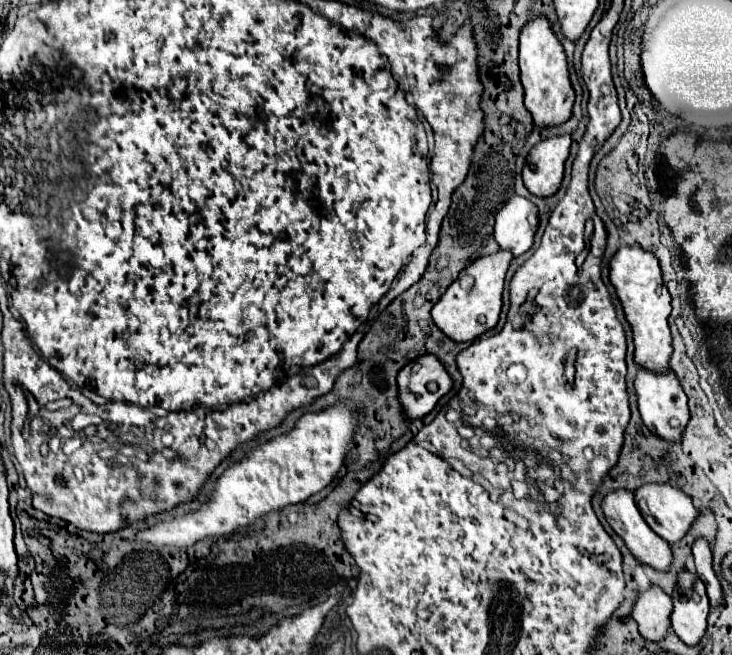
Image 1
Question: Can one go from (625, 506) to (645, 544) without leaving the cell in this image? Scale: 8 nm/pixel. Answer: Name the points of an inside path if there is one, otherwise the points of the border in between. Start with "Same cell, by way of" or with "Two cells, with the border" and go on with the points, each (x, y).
Same cell, by way of (633, 531)

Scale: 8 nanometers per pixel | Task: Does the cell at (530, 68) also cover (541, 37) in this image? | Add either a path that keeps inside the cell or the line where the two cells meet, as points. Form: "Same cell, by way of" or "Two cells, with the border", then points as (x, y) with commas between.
Same cell, by way of (538, 51)

